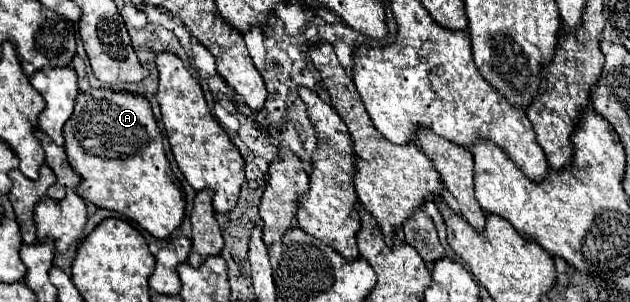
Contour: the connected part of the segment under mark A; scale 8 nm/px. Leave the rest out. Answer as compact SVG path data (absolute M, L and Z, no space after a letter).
M87 90L77 96L75 112L67 120L63 128L65 136L65 152L73 170L83 178L81 186L77 186L77 194L95 204L97 208L107 208L119 212L121 216L133 220L143 230L147 230L157 240L169 238L185 218L185 200L183 192L177 186L177 178L169 166L169 160L163 150L163 134L153 118L151 104L143 96L133 96L125 92L113 90Z

